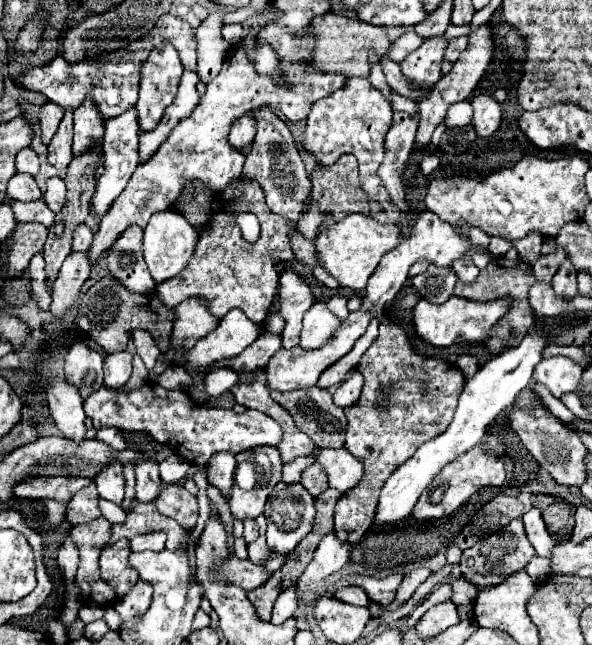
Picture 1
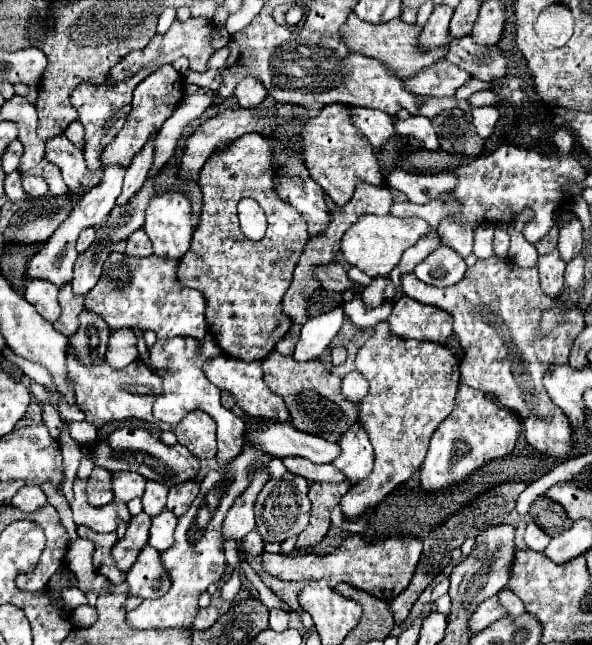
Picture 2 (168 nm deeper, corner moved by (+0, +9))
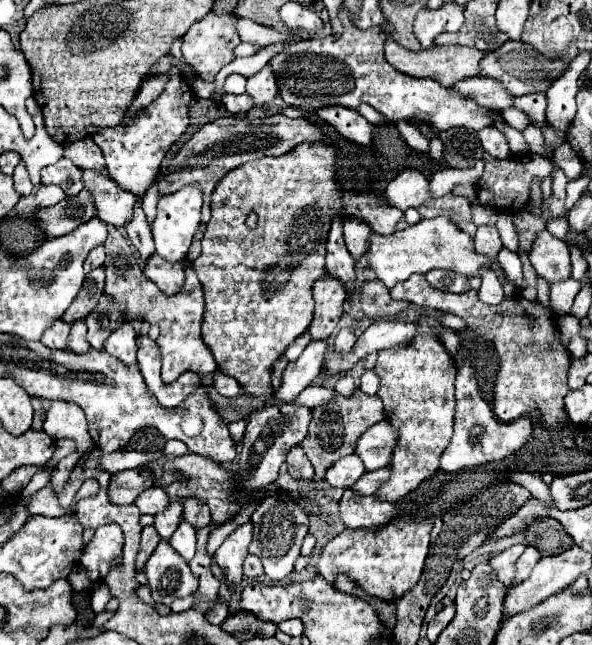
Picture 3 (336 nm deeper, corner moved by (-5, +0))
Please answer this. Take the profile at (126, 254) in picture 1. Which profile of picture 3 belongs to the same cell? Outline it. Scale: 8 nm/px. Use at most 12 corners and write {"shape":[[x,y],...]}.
{"shape":[[153,254],[145,276],[165,294],[179,292],[183,262],[167,262]]}

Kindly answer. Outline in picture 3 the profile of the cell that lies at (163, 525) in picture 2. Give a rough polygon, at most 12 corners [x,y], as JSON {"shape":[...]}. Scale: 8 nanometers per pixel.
{"shape":[[181,520],[167,542],[187,562],[195,554],[195,528]]}

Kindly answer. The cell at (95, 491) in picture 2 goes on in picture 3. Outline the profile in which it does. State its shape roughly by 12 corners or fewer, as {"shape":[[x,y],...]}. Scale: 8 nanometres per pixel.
{"shape":[[149,470],[115,472],[109,484],[113,504],[133,504],[153,486]]}

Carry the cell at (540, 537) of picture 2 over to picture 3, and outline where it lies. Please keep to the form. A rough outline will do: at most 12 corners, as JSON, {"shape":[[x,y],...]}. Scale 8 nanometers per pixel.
{"shape":[[527,546],[517,560],[515,584],[529,578],[539,562],[541,552]]}

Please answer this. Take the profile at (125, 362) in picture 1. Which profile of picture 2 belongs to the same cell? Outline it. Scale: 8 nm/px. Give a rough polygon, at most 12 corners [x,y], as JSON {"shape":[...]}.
{"shape":[[132,329],[110,333],[106,359],[124,369],[138,359]]}

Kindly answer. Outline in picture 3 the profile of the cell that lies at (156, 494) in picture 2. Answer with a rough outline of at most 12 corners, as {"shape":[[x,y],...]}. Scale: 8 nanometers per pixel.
{"shape":[[171,500],[153,526],[167,540],[181,522],[181,502]]}

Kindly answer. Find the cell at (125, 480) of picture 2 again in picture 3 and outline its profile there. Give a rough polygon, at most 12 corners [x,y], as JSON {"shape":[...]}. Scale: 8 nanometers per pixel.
{"shape":[[147,488],[135,504],[143,514],[155,514],[169,504],[161,488]]}

